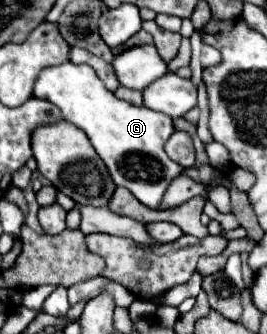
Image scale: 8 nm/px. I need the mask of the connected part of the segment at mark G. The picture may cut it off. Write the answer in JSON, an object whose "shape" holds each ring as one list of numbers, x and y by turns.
{"shape":[[71,61,43,69,37,77,33,95,55,103,61,109,65,121,77,125,87,133,91,145,105,161,117,185,127,187,143,205,159,209,167,187,183,171,183,167,171,161,163,149,165,141,175,131,171,117,151,111,143,105,137,107,117,99,111,91,105,89,93,67,73,65]]}

